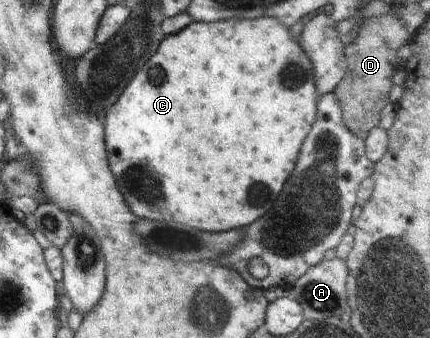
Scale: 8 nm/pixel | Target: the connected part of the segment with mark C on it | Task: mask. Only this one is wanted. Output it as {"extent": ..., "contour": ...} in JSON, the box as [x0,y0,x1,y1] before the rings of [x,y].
{"extent":[100,17,319,232],"contour":[[[265,17],[256,19],[225,19],[212,23],[192,22],[182,31],[166,36],[156,53],[144,68],[129,81],[113,106],[100,114],[105,127],[105,146],[108,163],[117,188],[122,192],[130,211],[137,218],[173,221],[205,232],[225,232],[243,229],[262,217],[274,203],[274,199],[285,186],[286,179],[292,175],[298,151],[316,121],[319,91],[313,72],[313,61],[306,55],[299,41],[292,37],[288,27],[282,27],[279,19]]]}

